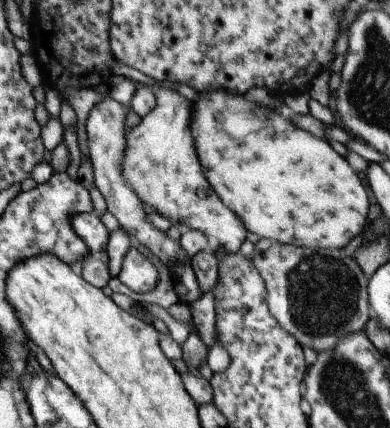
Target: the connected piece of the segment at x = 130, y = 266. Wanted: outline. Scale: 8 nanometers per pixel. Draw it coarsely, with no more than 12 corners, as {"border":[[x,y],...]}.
{"border":[[130,246],[118,279],[135,293],[154,291],[156,265]]}

